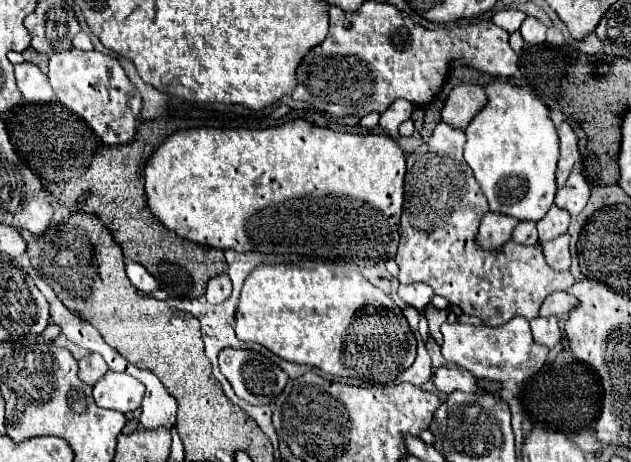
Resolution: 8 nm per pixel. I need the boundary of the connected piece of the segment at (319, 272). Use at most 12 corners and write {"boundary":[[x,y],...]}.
{"boundary":[[258,265],[236,337],[284,361],[392,383],[402,311],[358,271]]}

